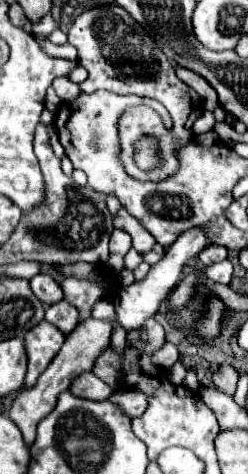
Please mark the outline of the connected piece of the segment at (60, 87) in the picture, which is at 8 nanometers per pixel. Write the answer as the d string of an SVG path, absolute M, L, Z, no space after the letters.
M63 76L63 78L55 78L55 82L53 82L51 86L53 86L55 94L61 98L62 103L66 103L65 101L71 103L81 92L79 85L71 82L68 78L65 78L65 76Z

